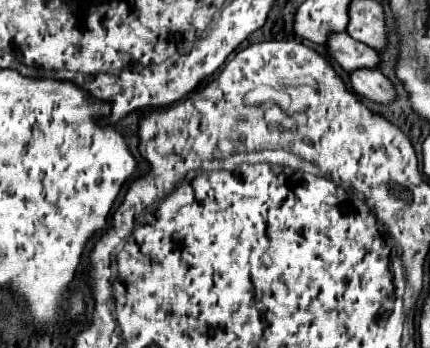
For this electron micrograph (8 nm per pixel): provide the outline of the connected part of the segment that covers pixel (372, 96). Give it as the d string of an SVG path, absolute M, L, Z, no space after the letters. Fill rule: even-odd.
M367 69L355 71L351 73L351 83L353 83L353 89L369 101L389 105L397 99L393 81L381 71L367 71Z

